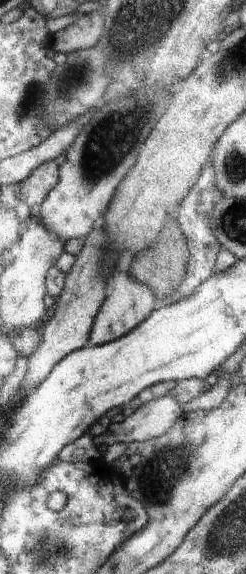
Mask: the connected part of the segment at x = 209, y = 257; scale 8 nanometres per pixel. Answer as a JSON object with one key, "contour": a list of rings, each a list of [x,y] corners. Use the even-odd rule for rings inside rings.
{"contour":[[[214,158],[205,165],[206,172],[202,172],[202,180],[198,182],[198,188],[194,188],[194,192],[190,192],[190,196],[186,198],[186,204],[182,204],[180,210],[180,222],[182,229],[189,238],[189,248],[191,249],[191,260],[189,263],[188,275],[185,277],[185,282],[168,296],[163,296],[165,305],[178,303],[183,299],[192,297],[210,278],[213,278],[217,273],[217,265],[219,257],[224,250],[221,241],[212,234],[212,218],[215,216],[216,202],[224,196],[220,192],[220,188],[216,186],[216,168],[214,168]]]}

